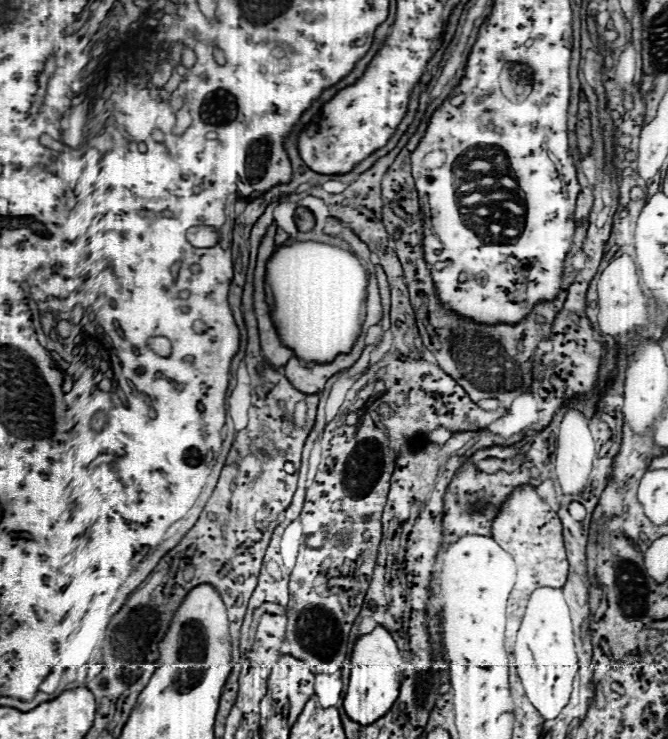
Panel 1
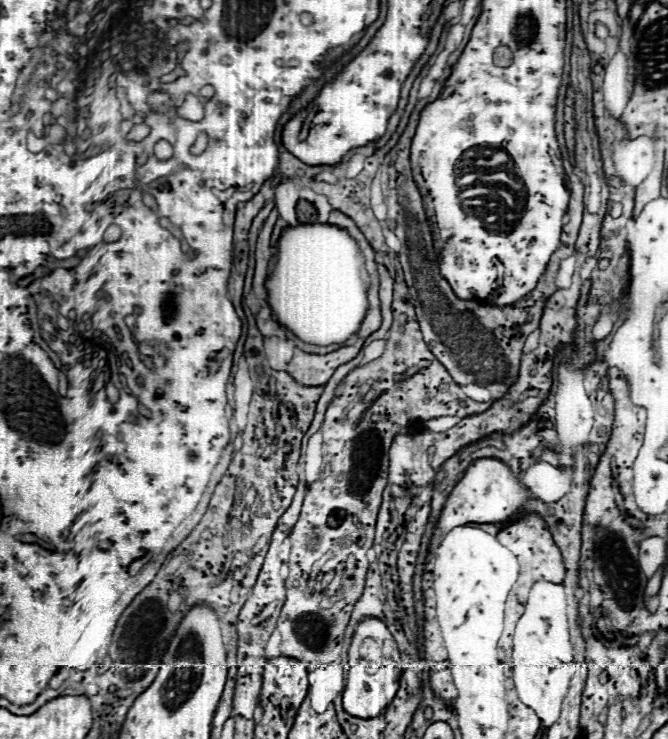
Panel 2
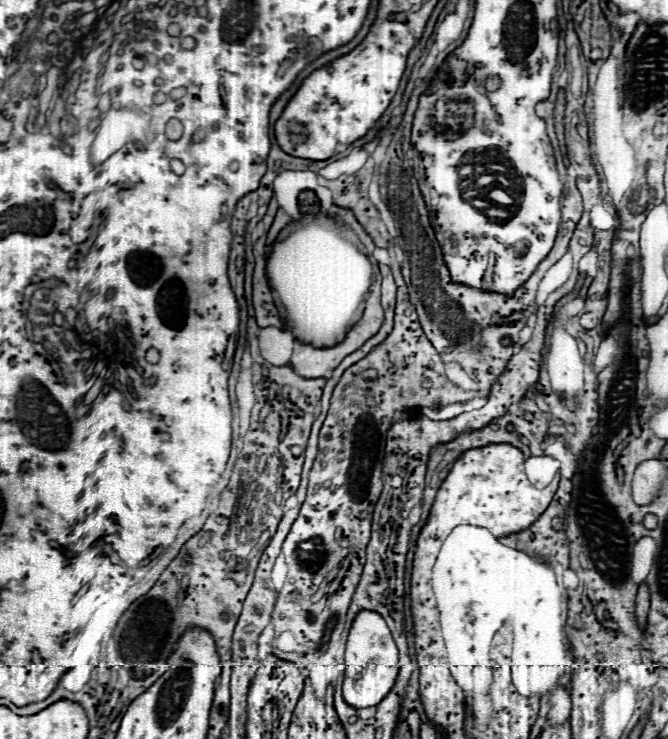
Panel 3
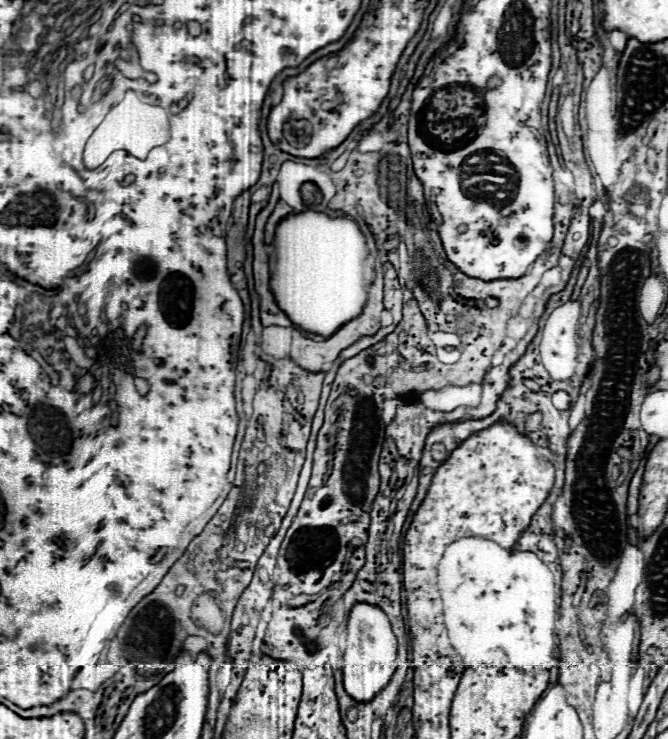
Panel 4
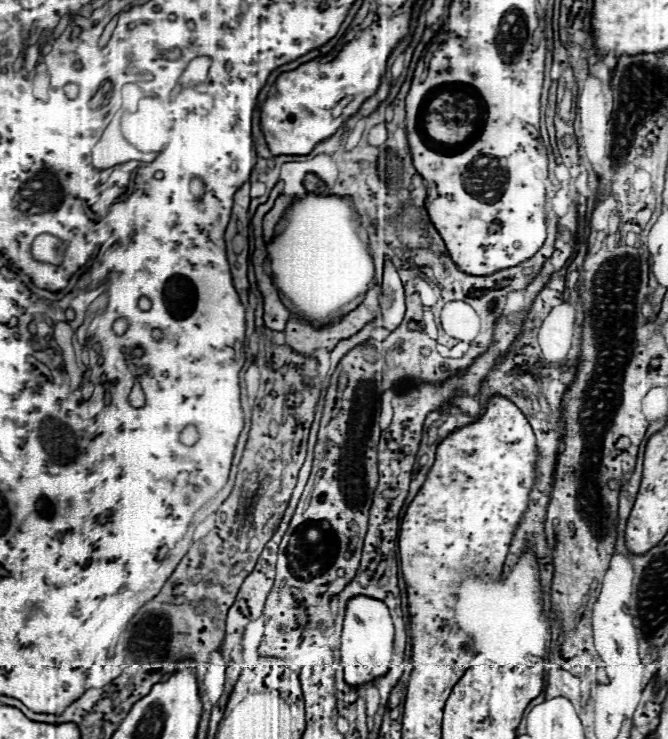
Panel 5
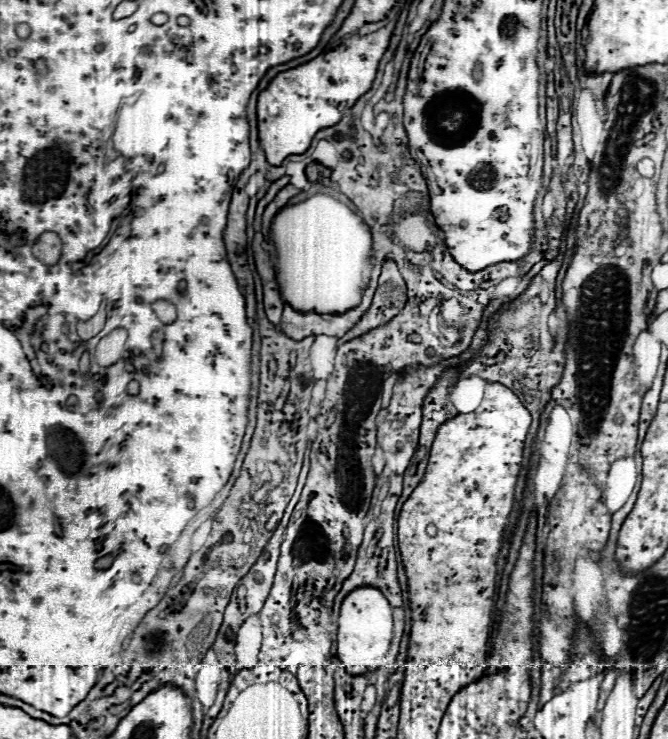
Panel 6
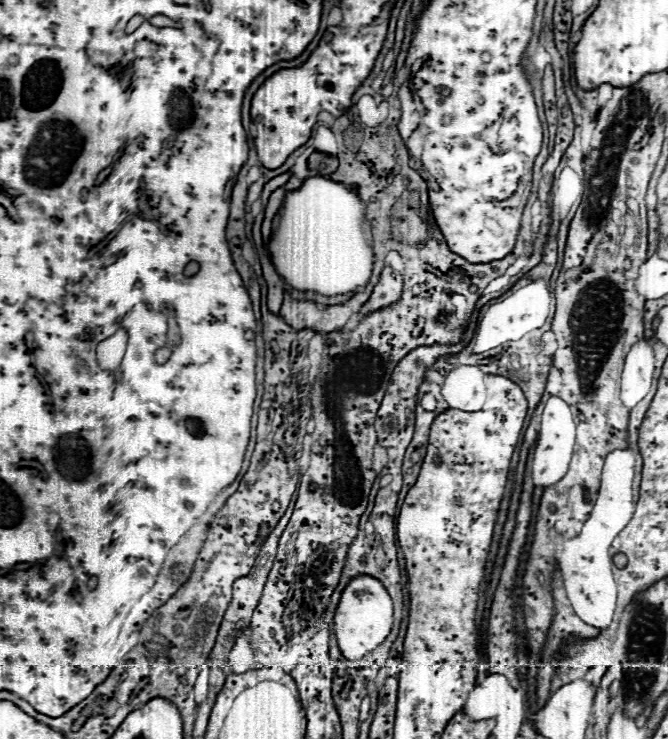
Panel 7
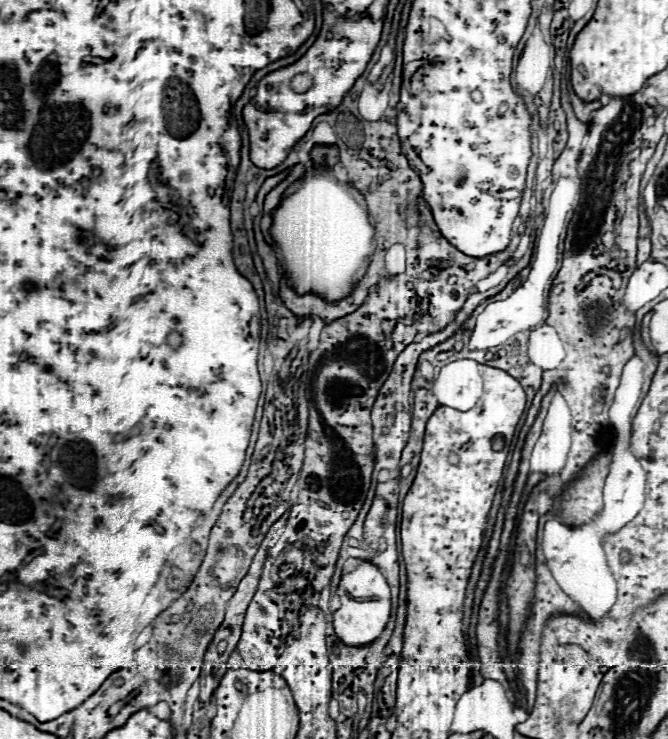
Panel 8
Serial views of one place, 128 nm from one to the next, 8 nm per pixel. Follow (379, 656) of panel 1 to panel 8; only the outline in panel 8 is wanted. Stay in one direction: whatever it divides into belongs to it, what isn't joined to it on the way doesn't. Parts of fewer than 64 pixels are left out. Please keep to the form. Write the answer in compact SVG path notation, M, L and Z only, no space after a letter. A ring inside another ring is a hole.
M360 562L360 566L342 576L336 594L340 596L340 608L334 612L334 632L346 646L366 646L382 636L390 618L390 586L382 572L370 564Z

